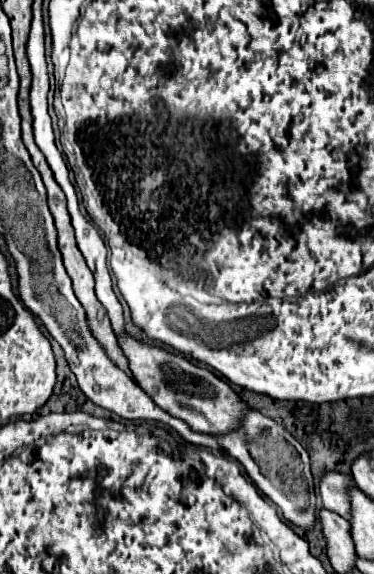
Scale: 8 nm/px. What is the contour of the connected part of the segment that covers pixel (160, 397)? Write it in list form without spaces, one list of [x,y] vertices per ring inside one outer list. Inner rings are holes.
[[[122,333],[118,337],[118,345],[128,359],[132,377],[152,397],[152,401],[200,433],[232,431],[236,427],[236,421],[240,421],[240,413],[248,409],[248,405],[242,403],[242,399],[230,389],[228,383],[224,383],[212,371],[190,363],[182,355],[170,353],[156,345],[148,345],[130,333]]]

